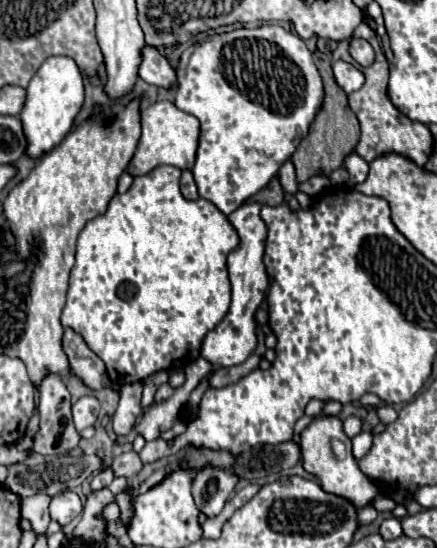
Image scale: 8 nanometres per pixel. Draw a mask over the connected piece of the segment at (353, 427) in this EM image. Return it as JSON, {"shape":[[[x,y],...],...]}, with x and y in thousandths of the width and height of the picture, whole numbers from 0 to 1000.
{"shape":[[[796,759],[787,766],[787,788],[796,799],[810,799],[815,792],[824,792],[824,785],[828,785],[828,766],[819,759]]]}

